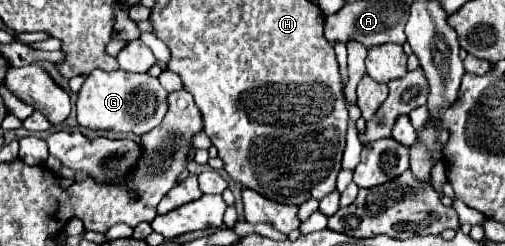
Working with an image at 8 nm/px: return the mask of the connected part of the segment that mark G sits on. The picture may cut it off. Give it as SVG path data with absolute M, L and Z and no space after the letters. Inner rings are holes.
M93 70L85 84L79 90L79 98L77 98L77 122L79 126L91 128L91 130L113 130L113 132L131 132L135 136L141 136L149 130L153 130L165 116L167 112L167 92L161 88L157 78L151 78L149 74L131 74L125 70L113 70L113 72L105 72L105 70ZM153 96L155 98L155 108L149 110L147 108L147 100Z

